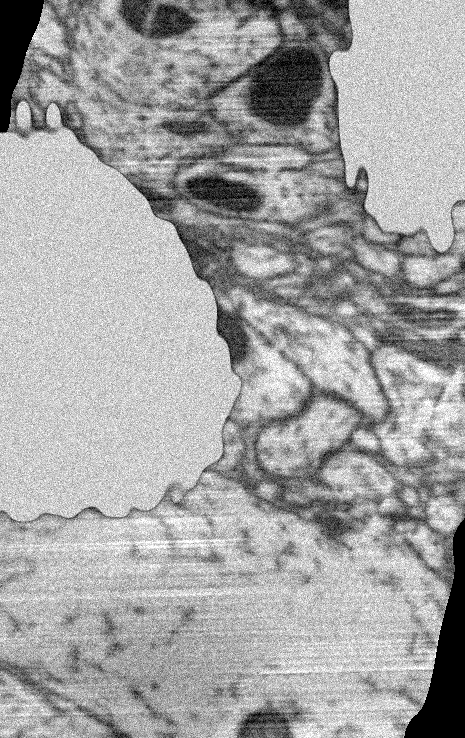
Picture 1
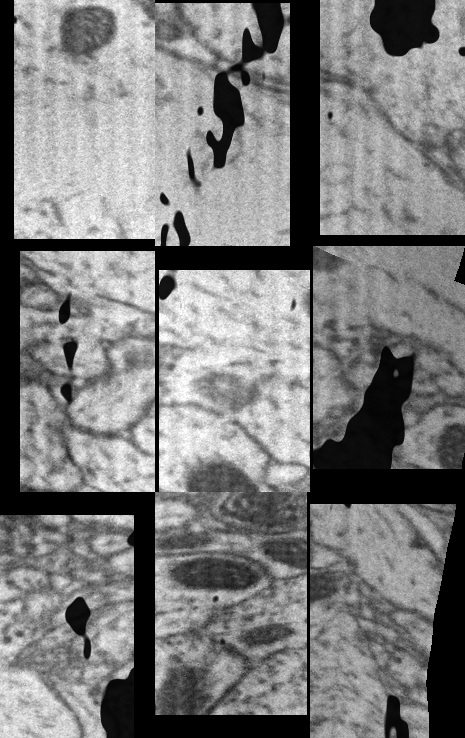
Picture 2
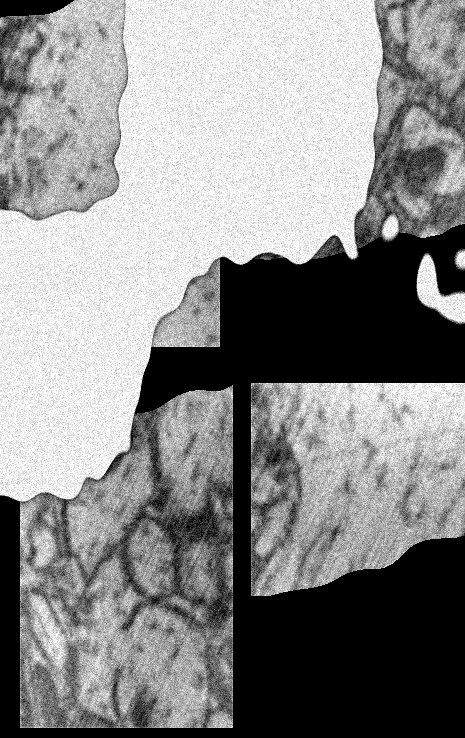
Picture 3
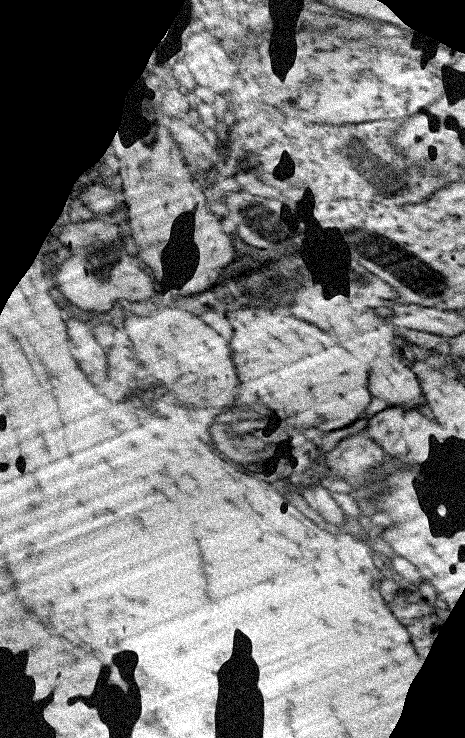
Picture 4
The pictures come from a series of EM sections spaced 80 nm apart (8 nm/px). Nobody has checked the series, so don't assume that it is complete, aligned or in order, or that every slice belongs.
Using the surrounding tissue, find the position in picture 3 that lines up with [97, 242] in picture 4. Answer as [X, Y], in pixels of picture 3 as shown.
[405, 173]

